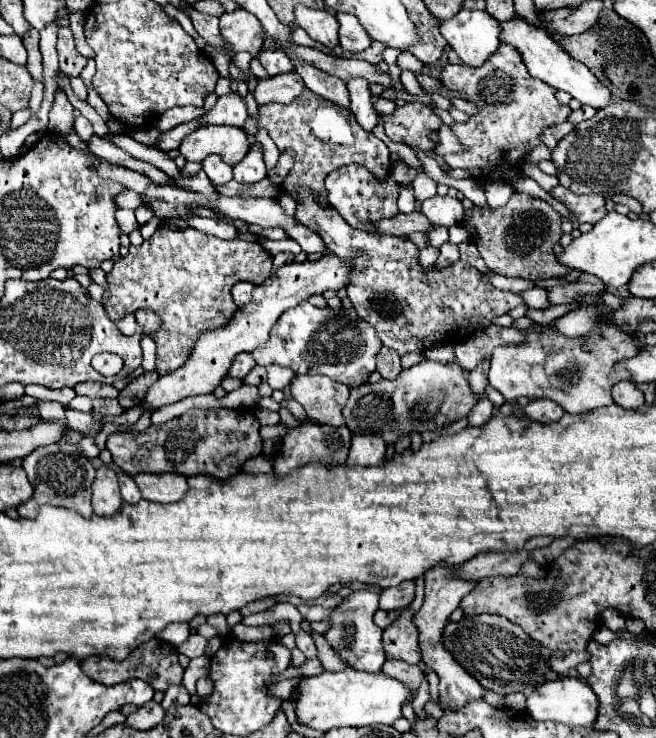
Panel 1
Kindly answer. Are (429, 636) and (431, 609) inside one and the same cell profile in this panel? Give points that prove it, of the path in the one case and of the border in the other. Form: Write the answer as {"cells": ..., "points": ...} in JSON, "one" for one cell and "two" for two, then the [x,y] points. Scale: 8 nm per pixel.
{"cells":"one","points":[[430,622]]}

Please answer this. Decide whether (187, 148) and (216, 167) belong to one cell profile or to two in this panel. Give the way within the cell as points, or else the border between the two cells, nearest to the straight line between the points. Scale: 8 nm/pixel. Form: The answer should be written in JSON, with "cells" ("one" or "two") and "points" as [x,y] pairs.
{"cells":"two","points":[[202,163],[210,154],[217,154],[219,157],[222,157],[222,160],[230,163],[233,167]]}

